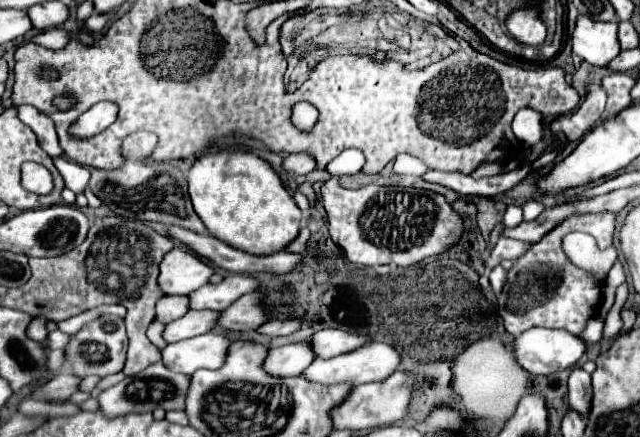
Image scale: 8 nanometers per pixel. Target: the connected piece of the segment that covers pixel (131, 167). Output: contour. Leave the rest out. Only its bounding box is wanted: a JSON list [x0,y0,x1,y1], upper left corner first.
[89,131,207,235]

